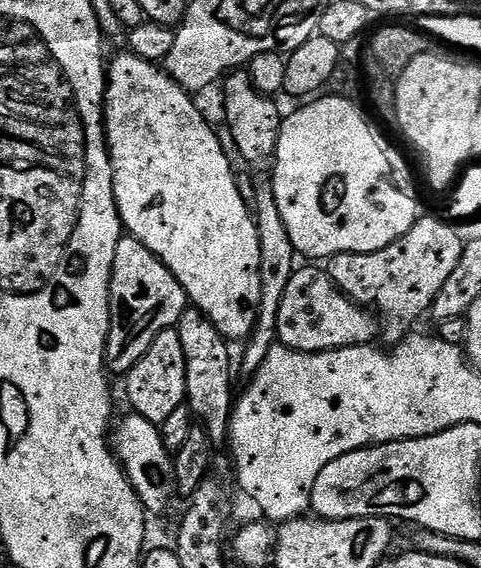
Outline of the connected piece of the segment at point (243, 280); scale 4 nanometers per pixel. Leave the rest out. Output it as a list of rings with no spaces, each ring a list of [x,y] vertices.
[[[129,51],[123,52],[122,54],[124,54],[123,57],[118,57],[114,62],[112,60],[109,62],[108,80],[106,83],[106,99],[104,102],[104,128],[106,131],[106,143],[110,150],[110,166],[114,172],[114,198],[118,204],[118,216],[122,218],[122,224],[125,232],[129,234],[129,236],[135,237],[140,243],[144,243],[144,247],[148,247],[148,251],[155,253],[155,255],[158,256],[158,258],[160,258],[167,267],[170,268],[172,275],[184,287],[189,304],[193,306],[193,308],[199,309],[208,319],[212,319],[212,323],[216,327],[216,331],[220,331],[220,335],[224,335],[226,340],[231,343],[237,343],[237,341],[239,341],[239,343],[245,342],[256,327],[256,323],[258,322],[258,308],[260,307],[260,239],[258,238],[258,222],[252,216],[252,209],[248,204],[248,201],[248,206],[246,206],[246,201],[244,198],[242,198],[241,191],[238,190],[238,181],[236,178],[234,178],[234,169],[232,166],[230,166],[230,157],[228,154],[226,154],[226,149],[224,146],[222,146],[221,139],[214,134],[213,127],[206,122],[205,115],[198,110],[198,105],[196,102],[194,102],[197,100],[195,100],[191,94],[187,93],[184,87],[180,87],[180,83],[176,83],[174,80],[172,80],[161,64],[140,59],[136,56],[136,54]]]

